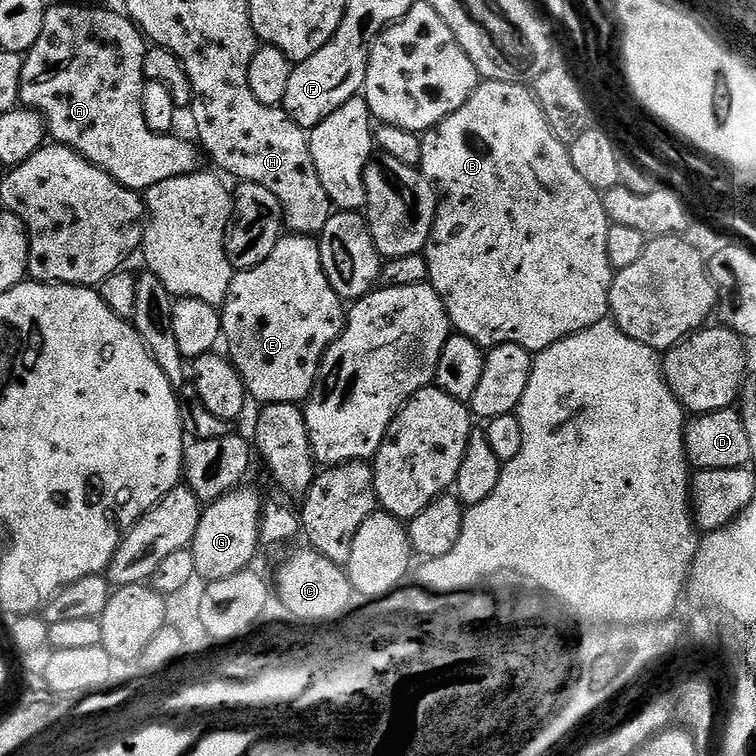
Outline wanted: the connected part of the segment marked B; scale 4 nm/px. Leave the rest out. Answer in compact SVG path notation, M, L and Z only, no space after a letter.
M484 80L476 85L474 94L470 94L461 108L454 110L454 114L450 114L429 132L423 133L420 145L422 158L418 167L438 193L432 233L422 254L428 259L428 279L432 288L442 298L448 311L448 321L459 335L470 338L485 350L497 348L499 344L513 344L535 354L545 352L554 346L554 342L578 334L609 315L608 303L614 269L610 254L606 254L606 234L610 221L604 210L604 201L601 193L592 188L590 182L582 178L582 174L578 174L569 145L560 141L554 130L550 130L546 114L536 101L536 93L528 84Z

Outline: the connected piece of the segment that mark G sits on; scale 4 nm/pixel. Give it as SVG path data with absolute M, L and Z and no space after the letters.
M241 486L235 492L227 492L222 498L211 501L201 511L198 530L191 542L196 575L206 582L230 578L245 571L256 556L256 547L261 547L259 500L248 486Z

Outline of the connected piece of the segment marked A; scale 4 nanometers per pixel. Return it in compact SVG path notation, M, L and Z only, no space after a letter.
M56 4L53 8L51 5L45 11L44 21L42 22L42 34L38 34L38 42L34 42L34 46L24 56L22 82L20 83L20 104L25 108L32 108L35 112L39 112L47 135L55 143L65 144L66 147L73 148L79 156L83 156L84 159L89 160L94 166L98 166L103 172L113 176L124 188L130 188L133 192L143 193L149 188L158 186L158 182L166 182L170 178L178 178L197 171L199 164L196 163L199 162L201 153L191 139L189 139L190 141L179 140L176 134L161 134L150 130L150 126L146 126L146 118L142 114L142 106L140 105L140 89L142 87L144 59L148 53L149 45L146 43L144 33L128 19L127 15L117 12L111 12L108 8L83 8L80 4Z

